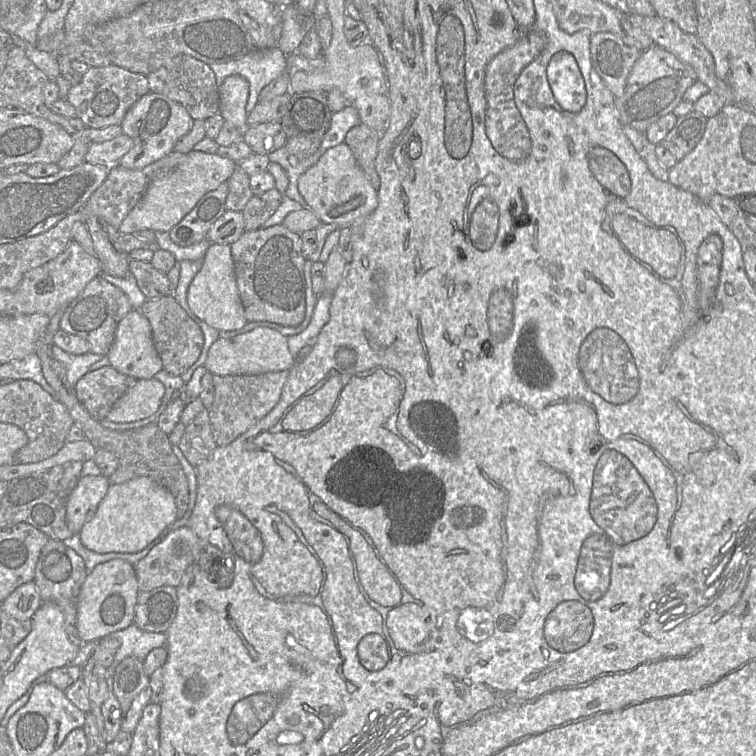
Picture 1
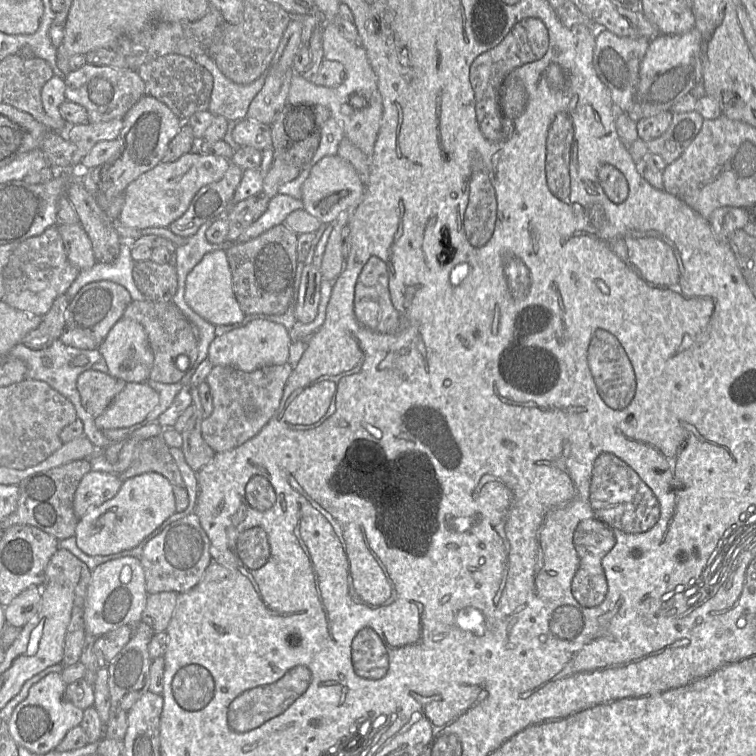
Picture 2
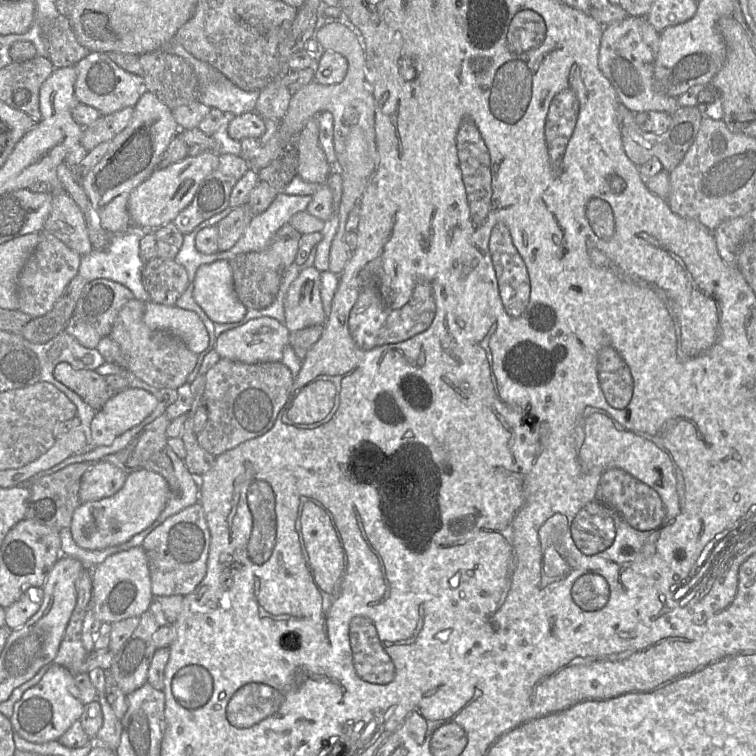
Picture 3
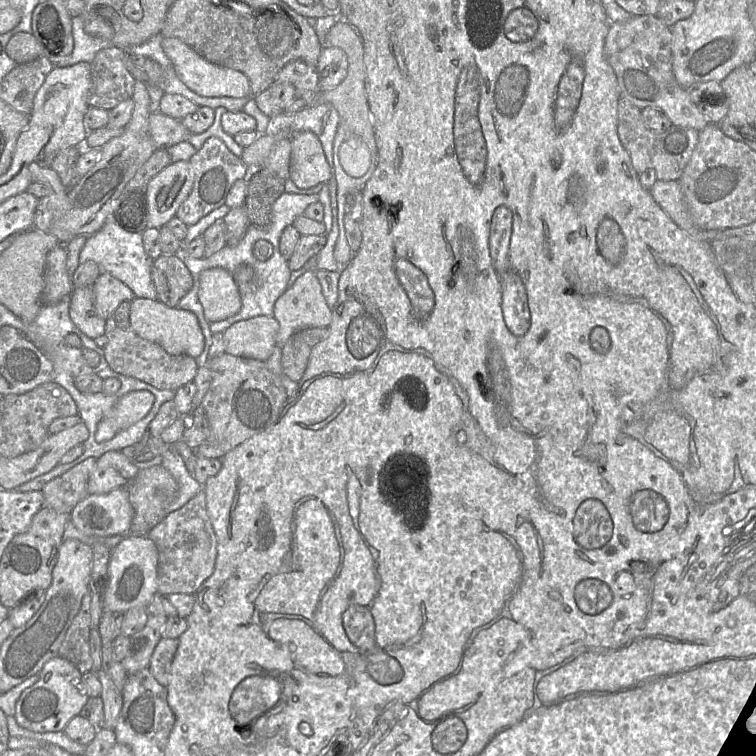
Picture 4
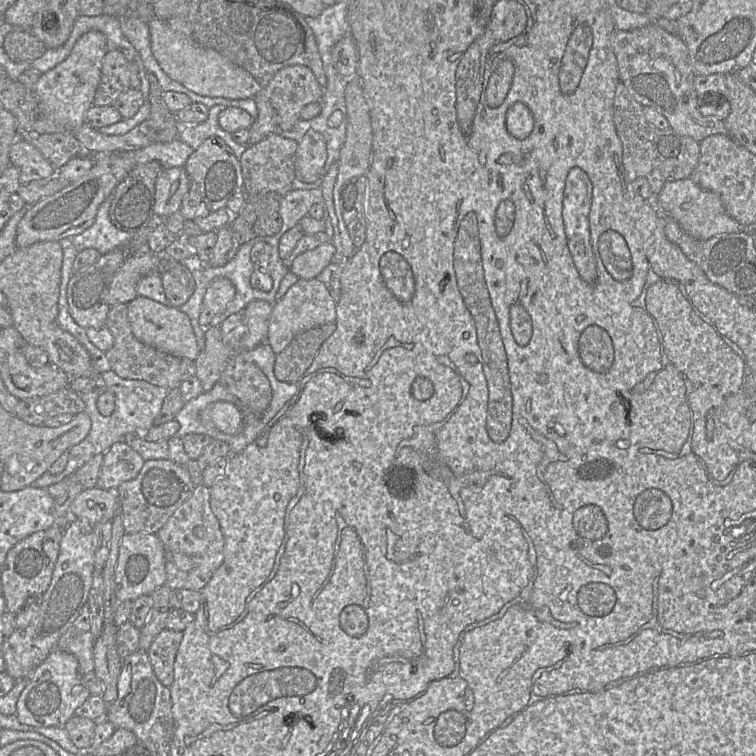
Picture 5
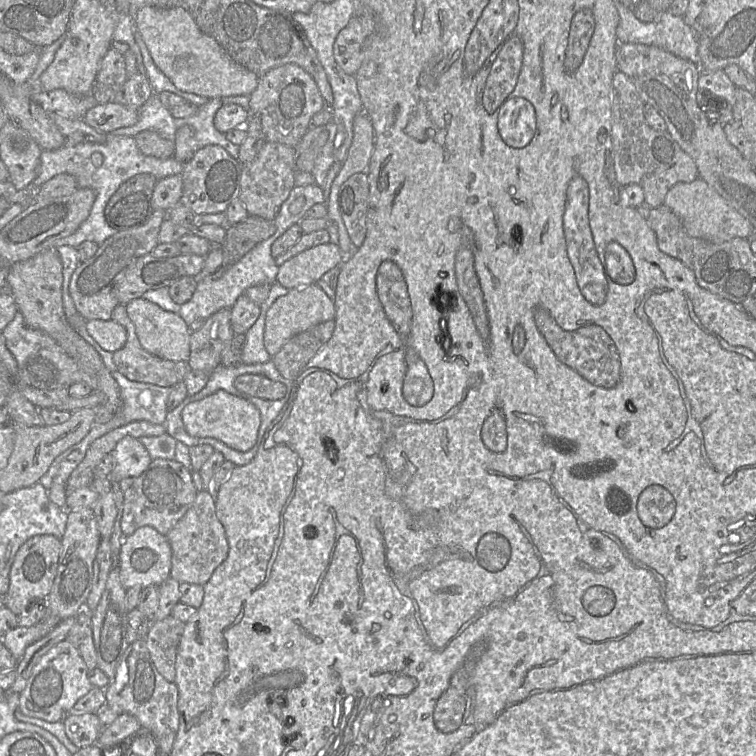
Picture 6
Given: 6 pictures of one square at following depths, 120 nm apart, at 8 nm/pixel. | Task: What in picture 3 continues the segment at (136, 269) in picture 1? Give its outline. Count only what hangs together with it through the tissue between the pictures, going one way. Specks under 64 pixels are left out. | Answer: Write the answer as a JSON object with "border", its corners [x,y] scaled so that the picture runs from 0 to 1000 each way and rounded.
{"border":[[[205,340],[193,345],[188,376],[201,399],[229,405],[249,380],[246,356],[231,343]]]}

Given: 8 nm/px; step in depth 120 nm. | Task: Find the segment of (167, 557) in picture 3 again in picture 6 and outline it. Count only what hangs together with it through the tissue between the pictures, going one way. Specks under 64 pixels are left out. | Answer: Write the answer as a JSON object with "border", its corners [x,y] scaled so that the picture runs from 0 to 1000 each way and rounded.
{"border":[[[262,649],[251,672],[220,710],[228,728],[225,763],[237,771],[272,772],[303,729],[298,700],[286,683],[283,649]]]}

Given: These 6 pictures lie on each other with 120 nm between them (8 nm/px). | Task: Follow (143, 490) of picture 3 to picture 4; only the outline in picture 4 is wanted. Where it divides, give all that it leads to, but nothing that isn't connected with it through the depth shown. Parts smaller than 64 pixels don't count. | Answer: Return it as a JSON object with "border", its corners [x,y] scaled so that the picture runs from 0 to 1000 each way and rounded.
{"border":[[[168,643],[140,653],[116,653],[95,677],[93,688],[118,710],[168,709],[177,683]]]}

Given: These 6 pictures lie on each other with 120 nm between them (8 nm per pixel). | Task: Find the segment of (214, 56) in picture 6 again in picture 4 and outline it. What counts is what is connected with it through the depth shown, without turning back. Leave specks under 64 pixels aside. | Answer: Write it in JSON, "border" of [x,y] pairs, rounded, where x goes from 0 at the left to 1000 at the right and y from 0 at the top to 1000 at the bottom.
{"border":[[[217,49],[213,61],[220,74],[226,79],[235,103],[262,126],[311,130],[333,127],[329,104],[320,95],[274,81],[251,61],[231,49]]]}

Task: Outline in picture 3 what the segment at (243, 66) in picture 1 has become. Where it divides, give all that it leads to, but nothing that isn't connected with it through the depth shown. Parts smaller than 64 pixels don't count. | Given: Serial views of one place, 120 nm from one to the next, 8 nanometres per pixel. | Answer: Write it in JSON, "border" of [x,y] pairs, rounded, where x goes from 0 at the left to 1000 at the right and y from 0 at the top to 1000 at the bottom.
{"border":[[[224,56],[213,67],[221,67],[245,78],[255,90],[262,103],[263,128],[262,135],[296,148],[317,152],[335,148],[344,120],[324,120],[313,115],[302,103],[295,108],[282,110],[275,106],[275,93],[279,89],[255,73],[249,70],[238,58]]]}

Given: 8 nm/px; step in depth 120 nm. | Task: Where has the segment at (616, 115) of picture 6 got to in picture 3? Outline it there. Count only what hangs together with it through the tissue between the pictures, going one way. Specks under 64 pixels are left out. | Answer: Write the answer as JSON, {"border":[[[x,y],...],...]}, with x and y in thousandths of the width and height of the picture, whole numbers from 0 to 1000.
{"border":[[[902,140],[888,155],[886,167],[874,177],[851,173],[840,161],[840,149],[831,149],[823,156],[820,172],[824,196],[840,218],[847,221],[860,210],[869,209],[874,214],[877,225],[886,228],[902,213],[923,177],[930,153],[922,140]]]}

